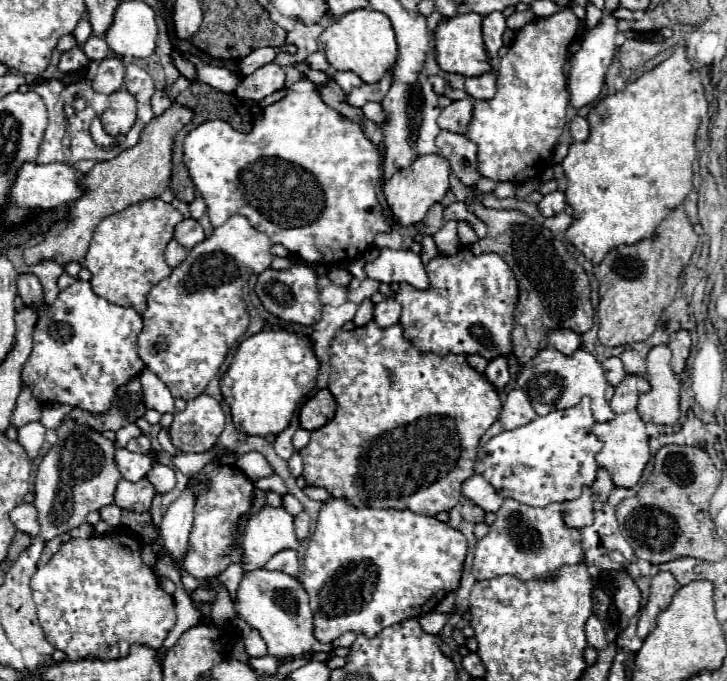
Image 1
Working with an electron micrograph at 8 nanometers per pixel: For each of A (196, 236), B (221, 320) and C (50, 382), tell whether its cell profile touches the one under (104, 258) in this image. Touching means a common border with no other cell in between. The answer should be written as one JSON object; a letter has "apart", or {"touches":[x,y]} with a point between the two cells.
{"A":{"touches":[175,227]},"B":{"touches":[151,288]},"C":{"touches":[108,300]}}

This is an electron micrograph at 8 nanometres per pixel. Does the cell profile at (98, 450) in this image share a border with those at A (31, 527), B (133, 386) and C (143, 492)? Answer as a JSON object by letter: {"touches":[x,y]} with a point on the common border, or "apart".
{"A":{"touches":[37,518]},"B":{"touches":[85,424]},"C":{"touches":[115,490]}}

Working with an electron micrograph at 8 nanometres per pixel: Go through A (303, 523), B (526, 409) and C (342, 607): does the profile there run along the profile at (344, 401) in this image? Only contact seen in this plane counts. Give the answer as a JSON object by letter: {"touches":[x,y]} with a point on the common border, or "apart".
{"A":"apart","B":{"touches":[500,412]},"C":{"touches":[382,508]}}

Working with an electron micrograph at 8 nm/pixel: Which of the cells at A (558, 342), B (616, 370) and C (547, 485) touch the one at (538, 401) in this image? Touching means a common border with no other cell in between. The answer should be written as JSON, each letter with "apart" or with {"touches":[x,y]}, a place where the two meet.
{"A":{"touches":[562,352]},"B":{"touches":[603,373]},"C":{"touches":[573,406]}}

